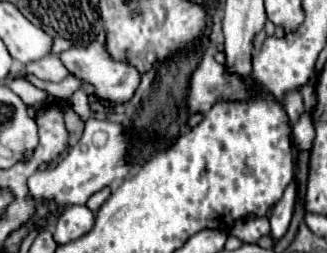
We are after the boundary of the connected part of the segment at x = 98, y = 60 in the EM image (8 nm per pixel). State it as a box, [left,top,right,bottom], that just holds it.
[59,42,141,104]

